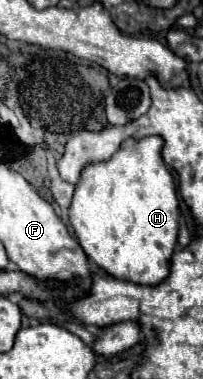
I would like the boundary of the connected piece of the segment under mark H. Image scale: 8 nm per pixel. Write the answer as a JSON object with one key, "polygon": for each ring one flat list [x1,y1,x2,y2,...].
{"polygon":[[157,135,141,141,129,139,109,161,87,165,69,209,71,227,85,255,111,277,121,277,123,281,133,281,137,285,157,285,157,281,163,281,169,275,173,249,177,247,179,199,173,175,161,159,161,145,163,139]]}

